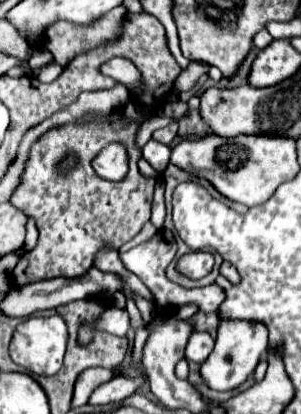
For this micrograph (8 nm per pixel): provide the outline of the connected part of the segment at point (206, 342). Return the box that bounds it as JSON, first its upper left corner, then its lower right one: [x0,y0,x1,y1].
[186,331,214,363]

